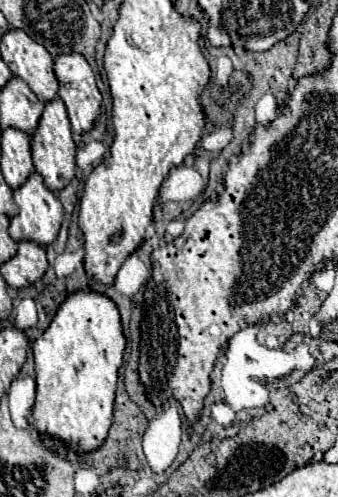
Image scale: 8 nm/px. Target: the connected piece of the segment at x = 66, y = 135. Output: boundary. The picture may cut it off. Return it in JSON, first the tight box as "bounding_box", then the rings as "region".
{"bounding_box":[32,99,76,191],"region":[[[52,99],[52,101],[46,103],[44,113],[40,117],[40,123],[38,123],[36,131],[32,133],[32,159],[34,159],[34,167],[44,177],[44,183],[48,185],[48,189],[58,191],[58,189],[66,187],[72,181],[72,177],[76,175],[74,155],[76,155],[76,143],[72,139],[66,105],[64,105],[62,99]]]}

